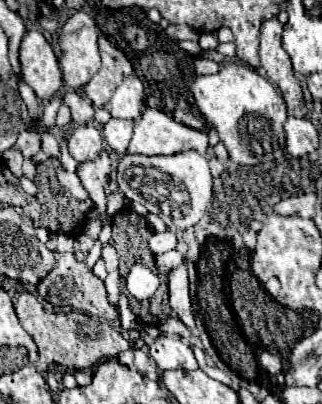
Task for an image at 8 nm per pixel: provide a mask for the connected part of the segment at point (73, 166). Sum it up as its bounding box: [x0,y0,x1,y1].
[60,142,80,172]

